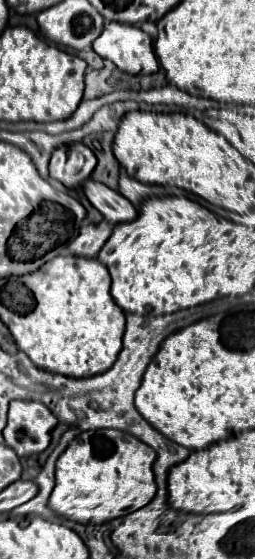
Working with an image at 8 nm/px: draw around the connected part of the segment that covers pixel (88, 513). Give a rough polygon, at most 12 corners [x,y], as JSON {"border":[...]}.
{"border":[[114,430],[76,436],[48,506],[104,524],[156,496],[156,450]]}

